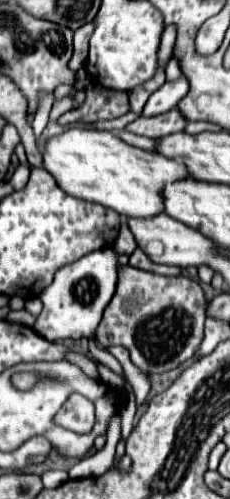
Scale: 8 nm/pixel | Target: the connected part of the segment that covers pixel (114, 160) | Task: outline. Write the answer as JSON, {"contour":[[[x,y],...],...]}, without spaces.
{"contour":[[[69,128],[61,136],[51,138],[43,148],[43,166],[55,176],[57,184],[71,196],[97,202],[105,208],[115,210],[125,218],[153,218],[165,212],[165,188],[177,180],[191,178],[191,172],[185,164],[159,156],[157,152],[147,152],[135,146],[129,146],[113,132],[99,132],[99,130],[83,130],[83,128]]]}

